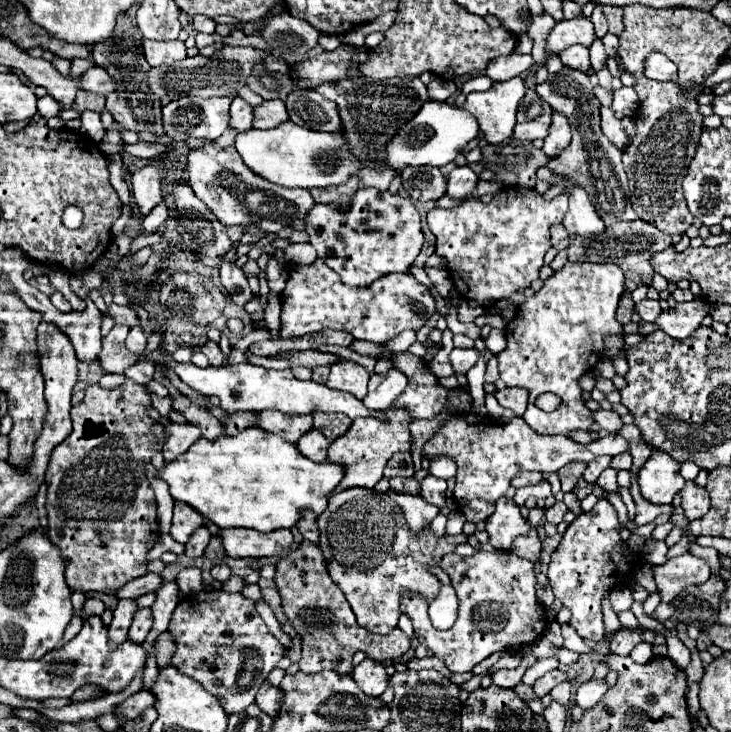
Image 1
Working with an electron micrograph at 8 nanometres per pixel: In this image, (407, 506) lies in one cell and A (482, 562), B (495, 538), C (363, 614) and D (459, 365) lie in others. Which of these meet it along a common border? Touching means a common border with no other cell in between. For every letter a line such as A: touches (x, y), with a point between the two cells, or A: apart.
A: apart
B: apart
C: touches (404, 517)
D: apart

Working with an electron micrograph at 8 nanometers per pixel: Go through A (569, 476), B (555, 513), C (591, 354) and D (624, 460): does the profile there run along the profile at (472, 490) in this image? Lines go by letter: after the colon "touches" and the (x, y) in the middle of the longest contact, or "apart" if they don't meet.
A: touches (570, 464)
B: apart
C: touches (542, 433)
D: touches (620, 453)

